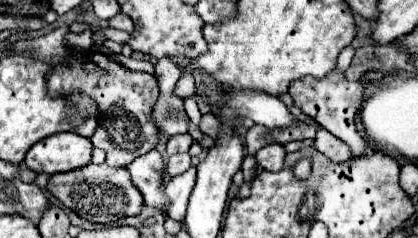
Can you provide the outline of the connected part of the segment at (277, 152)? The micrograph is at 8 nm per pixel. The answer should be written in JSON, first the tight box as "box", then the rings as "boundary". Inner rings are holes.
{"box":[257,142,287,172],"boundary":[[[273,142],[273,144],[263,146],[263,148],[257,152],[257,162],[259,162],[259,166],[265,168],[265,170],[279,172],[279,170],[283,168],[283,164],[285,164],[285,156],[287,156],[285,148],[283,148],[281,144]]]}

